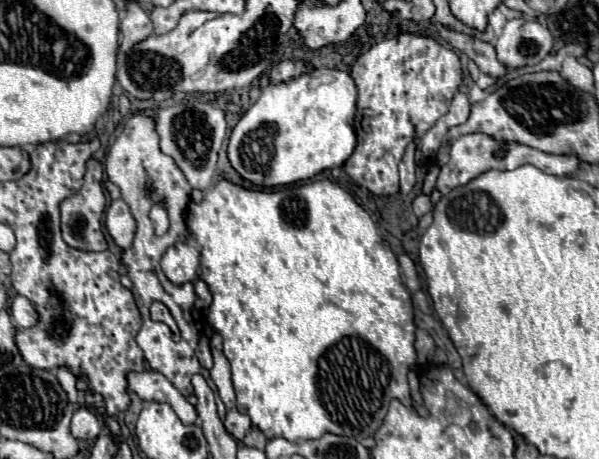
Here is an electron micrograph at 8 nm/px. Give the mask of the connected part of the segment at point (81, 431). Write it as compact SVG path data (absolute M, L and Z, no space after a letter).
M79 408L75 414L73 414L73 420L71 420L71 434L79 440L85 440L85 442L93 442L101 432L101 420L97 416L95 410L91 408Z

